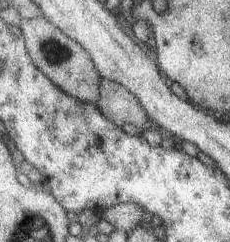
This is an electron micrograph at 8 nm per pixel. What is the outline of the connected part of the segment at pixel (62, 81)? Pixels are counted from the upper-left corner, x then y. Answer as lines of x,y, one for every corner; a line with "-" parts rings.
44,16
31,20
22,19
19,27
23,29
29,53
35,64
60,89
84,103
97,103
101,96
103,77
83,45
74,41

